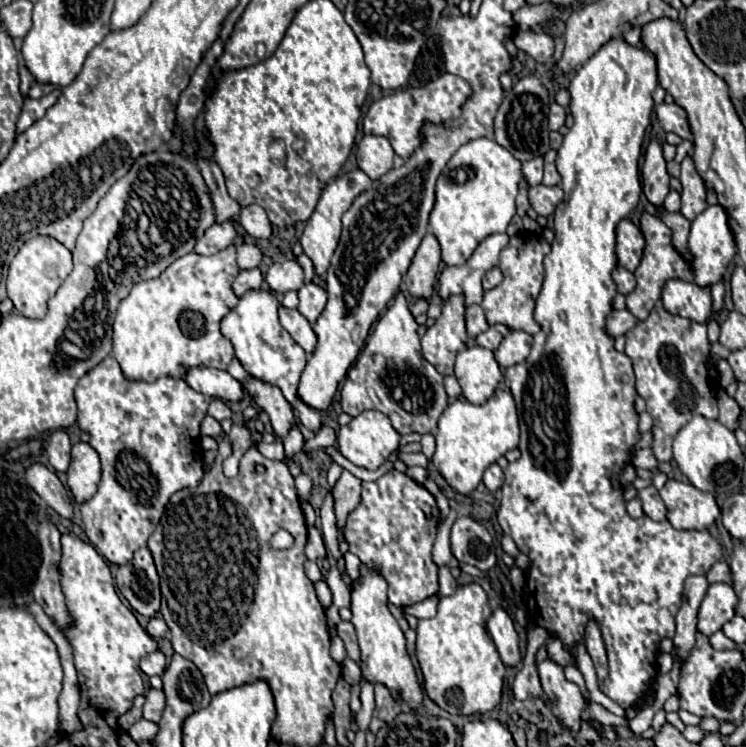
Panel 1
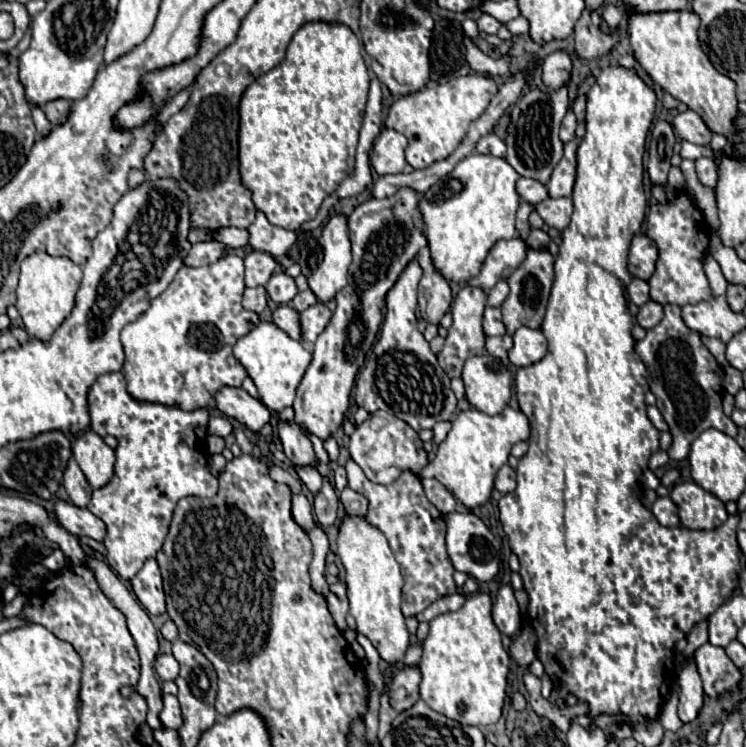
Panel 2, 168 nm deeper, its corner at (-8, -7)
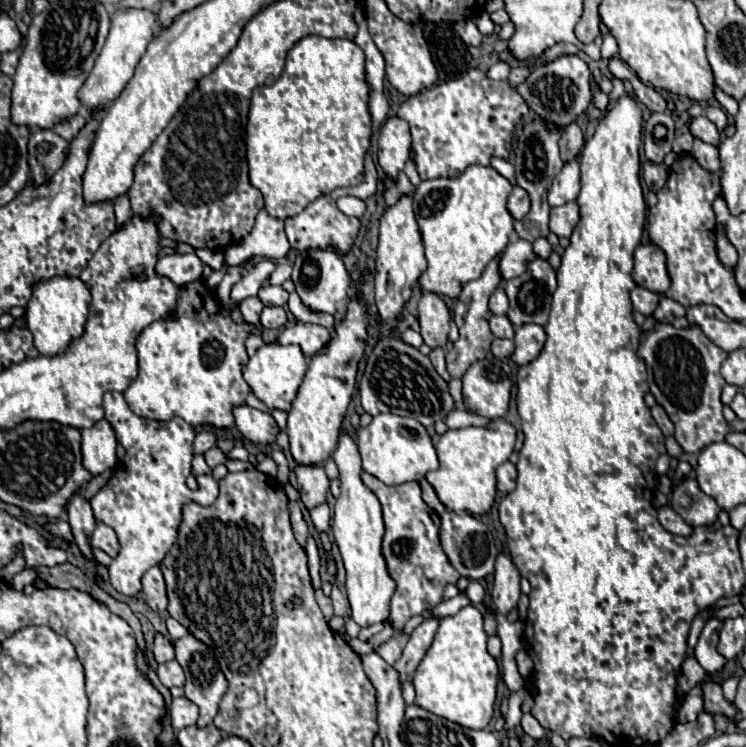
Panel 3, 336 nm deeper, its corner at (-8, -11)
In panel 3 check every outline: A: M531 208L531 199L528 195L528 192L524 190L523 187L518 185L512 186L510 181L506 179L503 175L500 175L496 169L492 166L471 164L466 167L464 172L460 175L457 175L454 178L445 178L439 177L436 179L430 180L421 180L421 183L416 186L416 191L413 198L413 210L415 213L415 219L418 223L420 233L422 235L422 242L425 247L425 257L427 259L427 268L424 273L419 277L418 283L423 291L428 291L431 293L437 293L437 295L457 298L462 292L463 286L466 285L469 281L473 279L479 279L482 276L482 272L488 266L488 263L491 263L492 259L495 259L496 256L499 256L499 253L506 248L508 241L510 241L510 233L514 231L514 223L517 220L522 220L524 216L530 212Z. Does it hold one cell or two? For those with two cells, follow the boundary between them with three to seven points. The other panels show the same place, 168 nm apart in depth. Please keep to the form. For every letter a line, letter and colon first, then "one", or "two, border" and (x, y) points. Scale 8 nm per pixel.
A: two, border (513, 186), (506, 205), (507, 210), (515, 221)

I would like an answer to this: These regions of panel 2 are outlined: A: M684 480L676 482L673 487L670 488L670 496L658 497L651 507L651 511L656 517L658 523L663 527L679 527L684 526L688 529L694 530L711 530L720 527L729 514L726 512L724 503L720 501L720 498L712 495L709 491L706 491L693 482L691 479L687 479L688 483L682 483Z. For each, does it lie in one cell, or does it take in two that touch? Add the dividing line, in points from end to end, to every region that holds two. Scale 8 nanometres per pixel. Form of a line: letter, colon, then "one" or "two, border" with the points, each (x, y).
A: two, border (669, 497), (675, 505), (681, 525)

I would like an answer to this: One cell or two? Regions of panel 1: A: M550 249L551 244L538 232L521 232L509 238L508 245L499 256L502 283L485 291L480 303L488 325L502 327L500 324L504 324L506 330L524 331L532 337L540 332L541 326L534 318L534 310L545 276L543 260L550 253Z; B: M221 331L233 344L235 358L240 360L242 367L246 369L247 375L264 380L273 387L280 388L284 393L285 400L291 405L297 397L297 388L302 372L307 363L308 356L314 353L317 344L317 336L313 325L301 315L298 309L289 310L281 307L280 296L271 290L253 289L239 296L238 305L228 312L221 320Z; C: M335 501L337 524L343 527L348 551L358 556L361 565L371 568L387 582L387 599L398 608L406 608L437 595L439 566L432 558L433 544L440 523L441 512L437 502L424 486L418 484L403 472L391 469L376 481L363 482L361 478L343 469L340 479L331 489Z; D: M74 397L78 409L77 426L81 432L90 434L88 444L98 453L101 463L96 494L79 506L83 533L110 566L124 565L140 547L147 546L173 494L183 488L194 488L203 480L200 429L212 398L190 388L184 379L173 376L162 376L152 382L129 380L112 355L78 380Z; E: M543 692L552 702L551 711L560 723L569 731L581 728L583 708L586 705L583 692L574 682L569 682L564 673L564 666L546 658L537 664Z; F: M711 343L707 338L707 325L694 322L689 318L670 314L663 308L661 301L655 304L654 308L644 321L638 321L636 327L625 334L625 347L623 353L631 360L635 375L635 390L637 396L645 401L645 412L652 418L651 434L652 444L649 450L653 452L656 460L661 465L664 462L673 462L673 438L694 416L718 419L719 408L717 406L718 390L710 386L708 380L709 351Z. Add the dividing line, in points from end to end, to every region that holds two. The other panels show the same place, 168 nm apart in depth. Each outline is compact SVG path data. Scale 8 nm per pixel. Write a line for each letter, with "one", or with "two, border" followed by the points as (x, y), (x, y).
A: one
B: two, border (281, 307), (278, 310), (279, 323), (308, 355)
C: two, border (362, 481), (359, 501), (347, 514), (344, 527)
D: one
E: one
F: one

